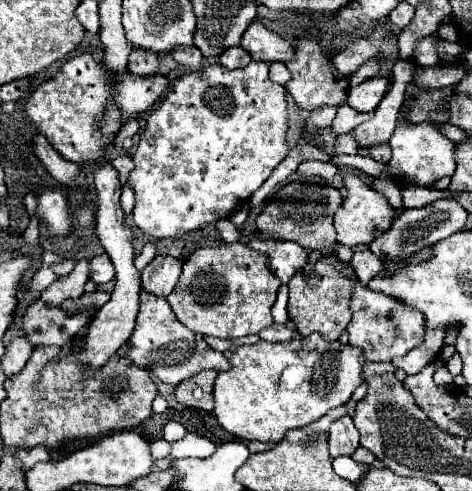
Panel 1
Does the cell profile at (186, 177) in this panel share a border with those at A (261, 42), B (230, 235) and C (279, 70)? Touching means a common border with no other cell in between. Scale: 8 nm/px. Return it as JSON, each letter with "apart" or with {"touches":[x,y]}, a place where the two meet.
{"A":{"touches":[261,60]},"B":{"touches":[220,219]},"C":{"touches":[271,79]}}

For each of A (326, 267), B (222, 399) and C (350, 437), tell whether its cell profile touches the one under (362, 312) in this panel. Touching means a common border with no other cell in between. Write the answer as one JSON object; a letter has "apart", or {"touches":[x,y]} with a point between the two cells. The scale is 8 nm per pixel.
{"A":{"touches":[350,308]},"B":{"touches":[360,348]},"C":"apart"}

